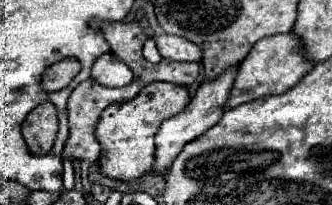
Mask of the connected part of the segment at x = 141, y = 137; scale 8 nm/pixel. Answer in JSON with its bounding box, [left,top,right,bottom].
[96,82,190,180]

